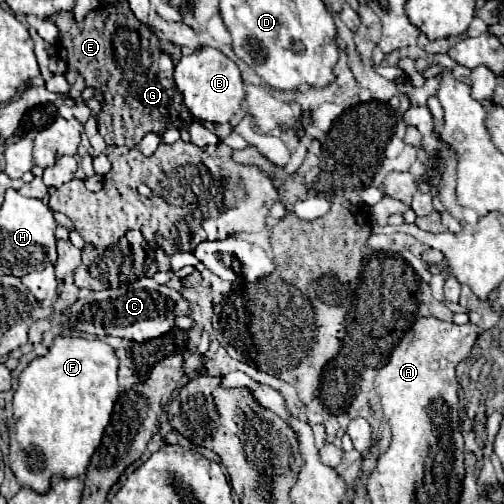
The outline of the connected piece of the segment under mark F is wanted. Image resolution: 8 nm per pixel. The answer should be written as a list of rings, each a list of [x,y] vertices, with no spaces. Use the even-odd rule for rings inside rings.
[[[59,336],[55,338],[49,354],[35,358],[19,376],[19,388],[13,396],[13,430],[9,444],[9,464],[17,482],[39,494],[45,494],[51,486],[51,478],[77,478],[83,476],[87,464],[101,444],[103,432],[111,420],[113,406],[119,396],[117,384],[117,358],[111,346],[101,340],[83,340]]]

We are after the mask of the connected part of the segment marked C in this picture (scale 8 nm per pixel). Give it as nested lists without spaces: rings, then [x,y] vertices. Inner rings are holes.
[[[143,278],[137,280],[135,284],[123,284],[117,290],[111,288],[101,292],[81,290],[79,298],[69,306],[65,330],[93,336],[117,336],[133,342],[147,342],[167,334],[175,326],[175,318],[179,314],[189,316],[191,310],[193,304],[185,300],[181,292],[169,286],[159,286],[153,278]]]

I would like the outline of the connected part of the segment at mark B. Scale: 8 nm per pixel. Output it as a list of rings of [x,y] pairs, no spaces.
[[[201,48],[189,56],[183,56],[175,66],[175,82],[179,92],[183,94],[183,104],[189,108],[189,112],[205,122],[229,122],[245,98],[243,80],[237,64],[215,48]]]

